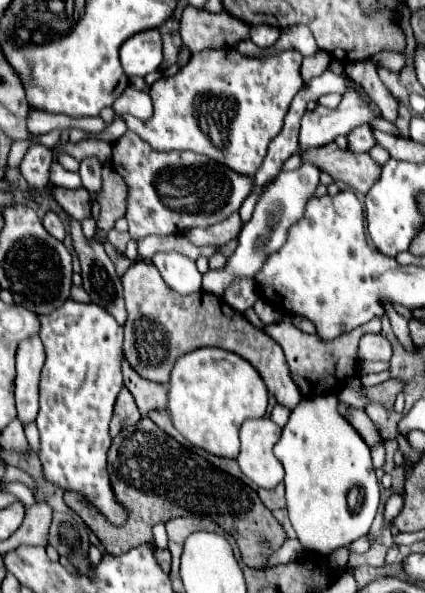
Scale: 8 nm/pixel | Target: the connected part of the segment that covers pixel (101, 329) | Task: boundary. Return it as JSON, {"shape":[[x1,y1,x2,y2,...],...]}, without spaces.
{"shape":[[68,299,56,311,40,317,40,339,44,343,46,361,42,367,42,379,39,382,38,431,40,431,40,461,44,469,44,477,64,491,78,491,94,503,108,521,120,525,126,519,126,511,116,503,112,495,112,487,106,471,106,453,110,447,108,425,112,419,114,403,124,387,122,377,122,325,112,319,100,305,96,303,78,303]]}

